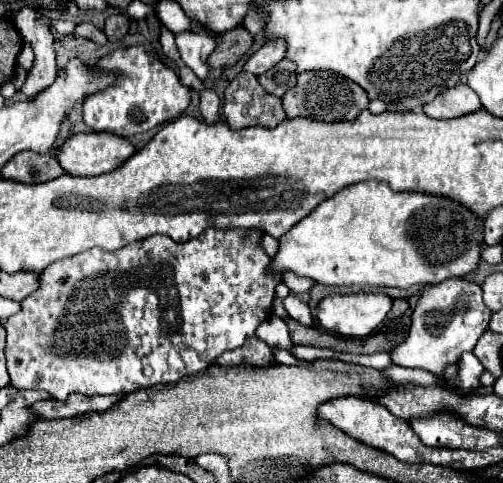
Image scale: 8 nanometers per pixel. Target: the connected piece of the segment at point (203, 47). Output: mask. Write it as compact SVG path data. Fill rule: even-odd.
M196 33L176 35L176 45L182 61L200 77L208 77L208 55L216 47L216 37L198 37Z

